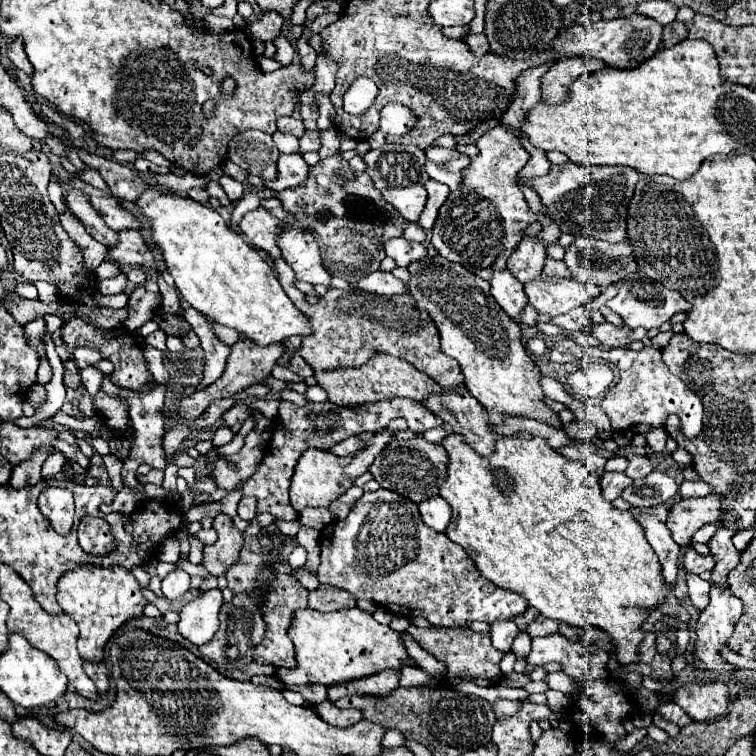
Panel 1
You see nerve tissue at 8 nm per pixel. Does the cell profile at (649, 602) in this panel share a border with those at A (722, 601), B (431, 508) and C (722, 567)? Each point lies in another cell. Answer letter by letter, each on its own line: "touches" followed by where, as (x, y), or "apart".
A: apart
B: touches (450, 508)
C: apart

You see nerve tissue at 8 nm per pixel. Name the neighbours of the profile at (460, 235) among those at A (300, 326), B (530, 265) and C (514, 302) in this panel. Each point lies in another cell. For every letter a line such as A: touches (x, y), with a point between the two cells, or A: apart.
A: apart
B: touches (513, 252)
C: touches (497, 270)

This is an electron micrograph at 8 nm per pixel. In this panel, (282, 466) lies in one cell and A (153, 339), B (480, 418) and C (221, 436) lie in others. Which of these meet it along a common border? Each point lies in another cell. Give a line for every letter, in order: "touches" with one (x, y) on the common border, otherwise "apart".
A: apart
B: touches (435, 413)
C: apart

